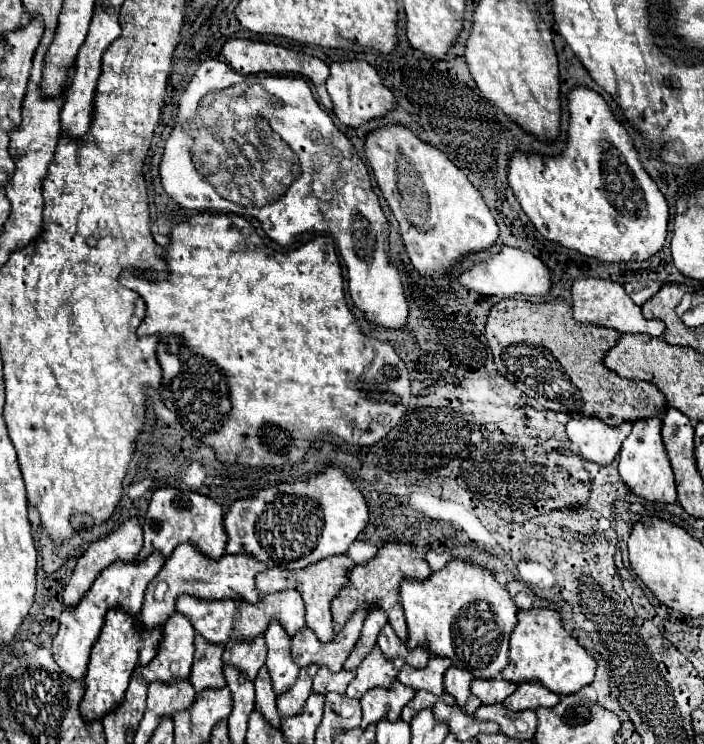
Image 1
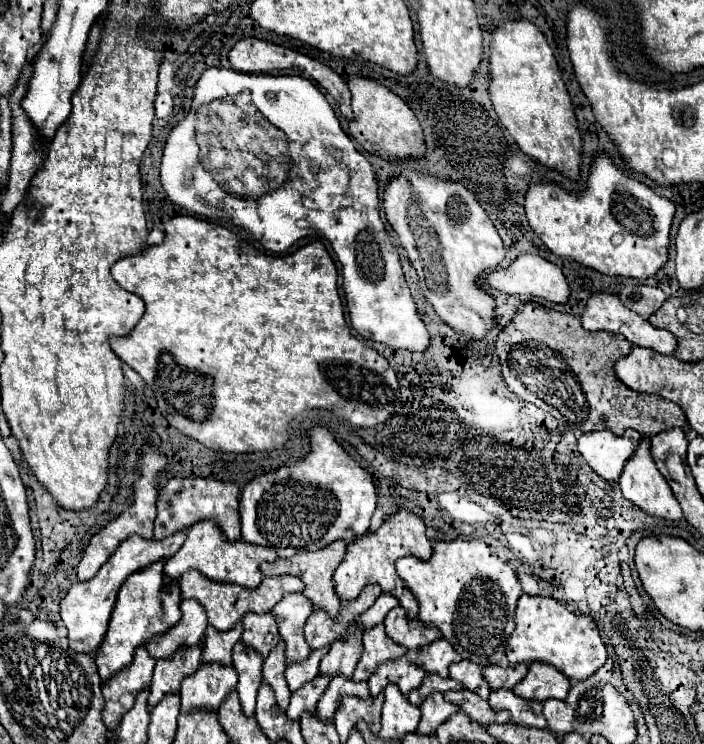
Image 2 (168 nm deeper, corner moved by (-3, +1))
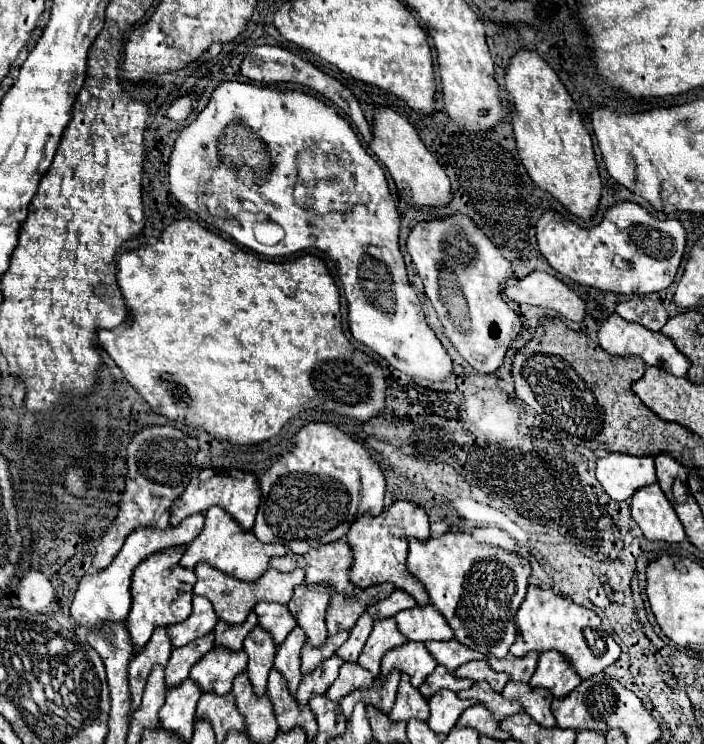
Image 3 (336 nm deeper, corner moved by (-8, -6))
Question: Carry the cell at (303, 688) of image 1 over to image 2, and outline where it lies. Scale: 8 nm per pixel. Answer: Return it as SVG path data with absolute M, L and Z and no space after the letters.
M320 648L316 652L310 652L308 660L304 660L304 664L288 664L286 666L286 682L290 692L296 692L298 688L302 688L306 682L314 680L318 676L318 666L322 656L328 652L328 648Z

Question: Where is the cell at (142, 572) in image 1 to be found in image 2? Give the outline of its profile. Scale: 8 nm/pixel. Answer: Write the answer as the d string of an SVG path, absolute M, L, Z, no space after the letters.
M176 532L176 536L168 536L168 540L154 540L154 538L144 540L140 536L138 538L130 536L124 544L120 544L120 548L116 548L116 552L110 556L110 560L98 570L98 574L92 580L72 584L68 594L60 602L62 622L68 628L68 646L80 654L92 654L96 650L96 644L100 644L100 640L104 638L118 590L124 584L124 580L130 574L158 560L168 560L170 556L174 556L174 552L180 550L180 546L184 544L184 538L186 538L186 532Z

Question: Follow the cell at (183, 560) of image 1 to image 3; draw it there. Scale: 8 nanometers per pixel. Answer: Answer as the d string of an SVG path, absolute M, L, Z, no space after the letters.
M211 507L205 513L205 527L203 531L187 545L183 557L181 557L181 567L193 569L199 561L207 561L219 571L241 579L241 581L257 581L269 567L269 559L275 555L287 555L289 547L281 543L263 543L259 541L253 531L245 531L243 527L237 525L237 521L223 509L223 507Z

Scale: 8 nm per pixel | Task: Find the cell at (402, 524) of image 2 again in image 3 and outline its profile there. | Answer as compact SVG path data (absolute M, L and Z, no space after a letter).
M395 501L389 509L383 509L379 515L365 513L365 515L357 517L347 533L349 545L355 555L355 561L353 561L353 567L349 573L351 583L355 583L355 587L359 587L359 589L365 589L371 585L391 581L391 583L395 583L397 589L403 589L409 595L413 595L417 599L417 605L429 603L429 595L427 595L425 587L407 571L407 565L405 565L407 537L417 537L421 541L429 539L429 519L427 519L427 513L417 503Z

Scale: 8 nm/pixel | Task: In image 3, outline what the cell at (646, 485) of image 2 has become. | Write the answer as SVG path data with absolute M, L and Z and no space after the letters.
M649 485L643 487L643 491L637 491L631 499L631 513L647 541L681 543L685 539L685 529L659 485Z

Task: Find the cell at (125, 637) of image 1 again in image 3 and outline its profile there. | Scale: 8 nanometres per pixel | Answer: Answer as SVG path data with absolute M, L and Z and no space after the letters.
M171 547L165 551L153 553L153 557L147 557L145 561L141 561L133 571L133 581L131 581L133 605L131 605L125 625L131 633L131 641L135 649L141 649L149 641L155 627L181 623L185 621L185 617L191 615L195 571L183 569L179 565L183 551L185 547Z

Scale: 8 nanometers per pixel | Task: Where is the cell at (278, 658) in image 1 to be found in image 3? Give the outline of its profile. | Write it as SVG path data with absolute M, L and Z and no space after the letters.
M299 585L289 601L289 611L297 617L297 623L307 635L307 643L321 645L327 639L325 611L333 591L329 585Z

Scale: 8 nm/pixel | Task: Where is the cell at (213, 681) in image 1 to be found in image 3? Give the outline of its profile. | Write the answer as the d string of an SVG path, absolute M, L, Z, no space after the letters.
M251 611L245 623L241 625L229 625L225 621L219 621L215 625L215 645L223 645L231 651L243 649L243 639L249 635L249 631L257 625L257 615Z

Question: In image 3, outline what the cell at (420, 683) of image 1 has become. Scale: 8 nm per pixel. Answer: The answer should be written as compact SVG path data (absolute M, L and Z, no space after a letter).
M449 639L449 641L429 641L425 643L427 649L431 651L431 655L437 659L437 663L445 665L449 673L453 673L457 667L473 661L473 659L485 659L483 653L465 647L463 643L459 643L457 639Z

